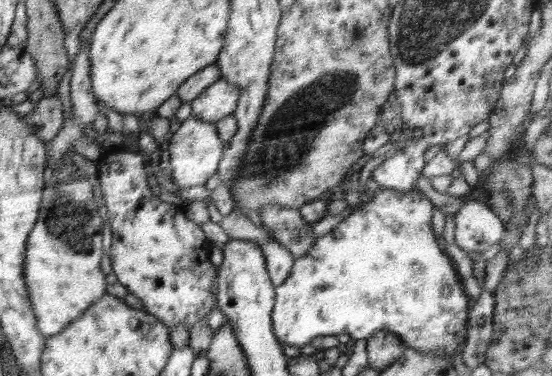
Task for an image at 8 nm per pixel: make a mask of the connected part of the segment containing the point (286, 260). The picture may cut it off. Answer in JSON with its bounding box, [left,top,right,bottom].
[257,236,294,287]

